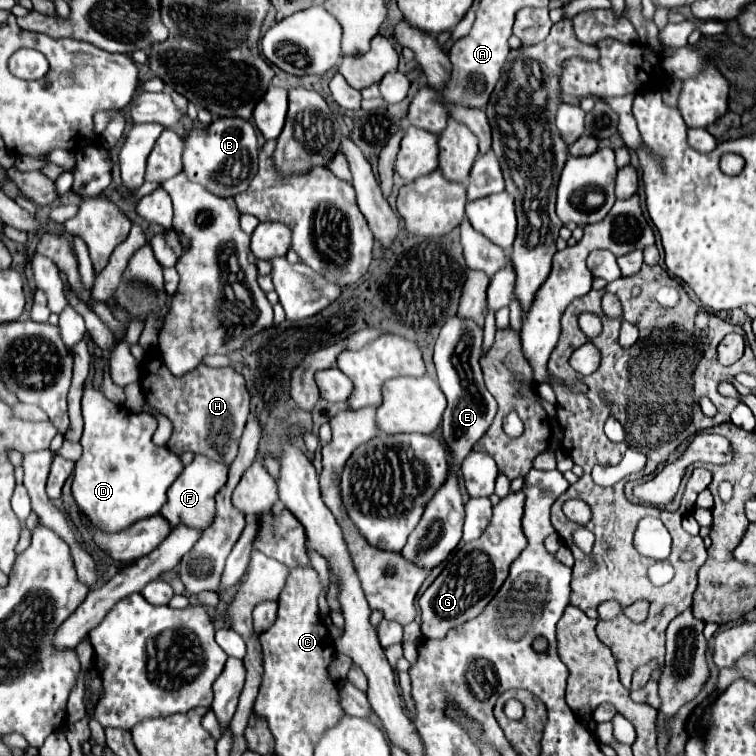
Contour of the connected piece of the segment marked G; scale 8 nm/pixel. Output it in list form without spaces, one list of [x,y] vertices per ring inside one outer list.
[[[517,491],[517,493],[509,493],[507,497],[503,497],[495,507],[493,507],[493,517],[491,523],[487,525],[485,533],[477,539],[471,541],[469,545],[461,545],[445,563],[445,569],[441,571],[441,575],[429,585],[429,589],[421,595],[419,605],[421,605],[421,633],[425,639],[443,639],[451,629],[467,623],[469,619],[475,619],[477,615],[483,613],[483,609],[489,605],[489,601],[497,595],[499,587],[503,585],[503,581],[507,579],[509,573],[509,565],[511,561],[525,549],[527,539],[521,531],[521,517],[523,517],[523,505],[525,505],[525,493]]]

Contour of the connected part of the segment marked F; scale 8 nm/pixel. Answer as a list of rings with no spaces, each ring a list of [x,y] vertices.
[[[195,455],[193,463],[187,465],[181,475],[175,479],[175,483],[169,487],[167,491],[167,503],[161,509],[161,515],[171,523],[177,525],[177,521],[181,521],[183,525],[195,527],[195,529],[205,529],[205,525],[209,525],[209,521],[213,521],[213,513],[215,513],[215,493],[227,483],[227,471],[229,467],[225,463],[215,463],[211,459],[207,459],[205,455]]]

